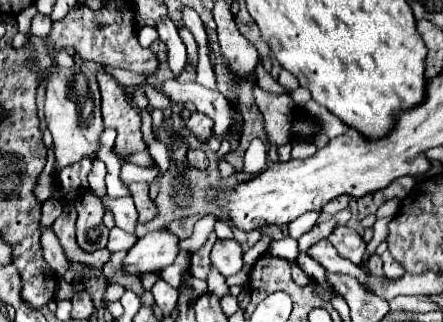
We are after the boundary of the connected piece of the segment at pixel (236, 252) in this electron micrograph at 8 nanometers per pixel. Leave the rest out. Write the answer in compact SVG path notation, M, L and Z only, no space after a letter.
M216 240L212 248L212 266L222 276L232 276L242 268L242 248L236 240Z

